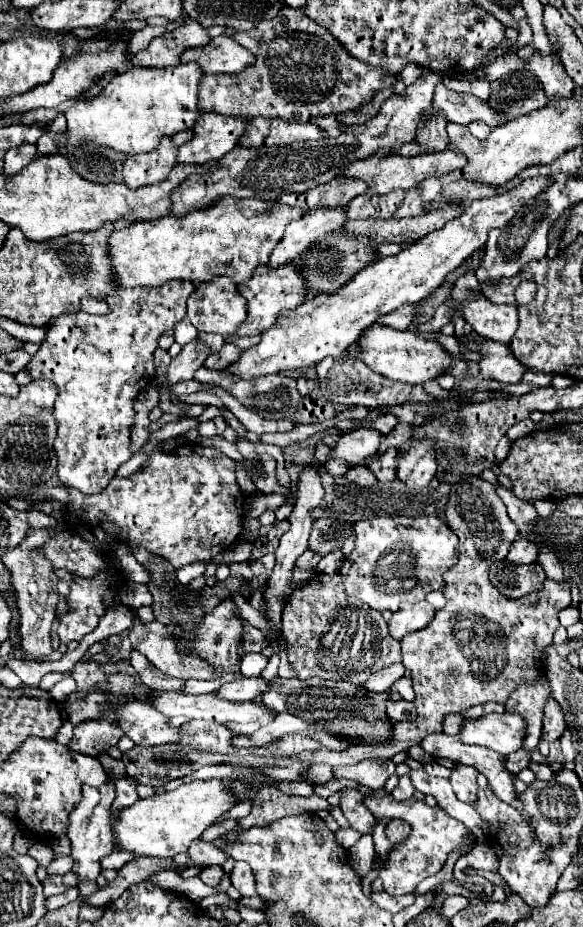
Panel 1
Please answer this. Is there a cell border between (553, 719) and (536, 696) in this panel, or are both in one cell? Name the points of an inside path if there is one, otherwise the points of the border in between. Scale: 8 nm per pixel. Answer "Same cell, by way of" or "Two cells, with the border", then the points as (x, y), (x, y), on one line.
Two cells, with the border (541, 738), (543, 729), (544, 707), (546, 701), (548, 700), (548, 697), (551, 694)

